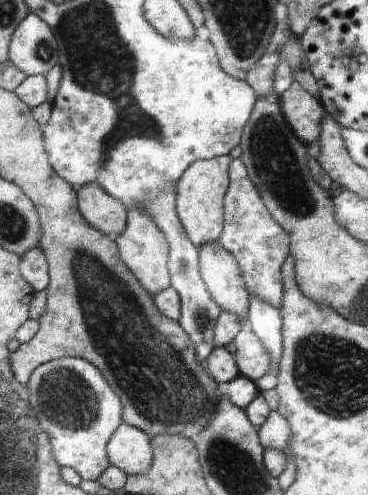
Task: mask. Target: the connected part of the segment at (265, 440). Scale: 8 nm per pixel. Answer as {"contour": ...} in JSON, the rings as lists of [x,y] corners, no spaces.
{"contour":[[[270,411],[259,428],[259,437],[264,448],[282,450],[289,460],[291,430],[287,419],[279,411]]]}

